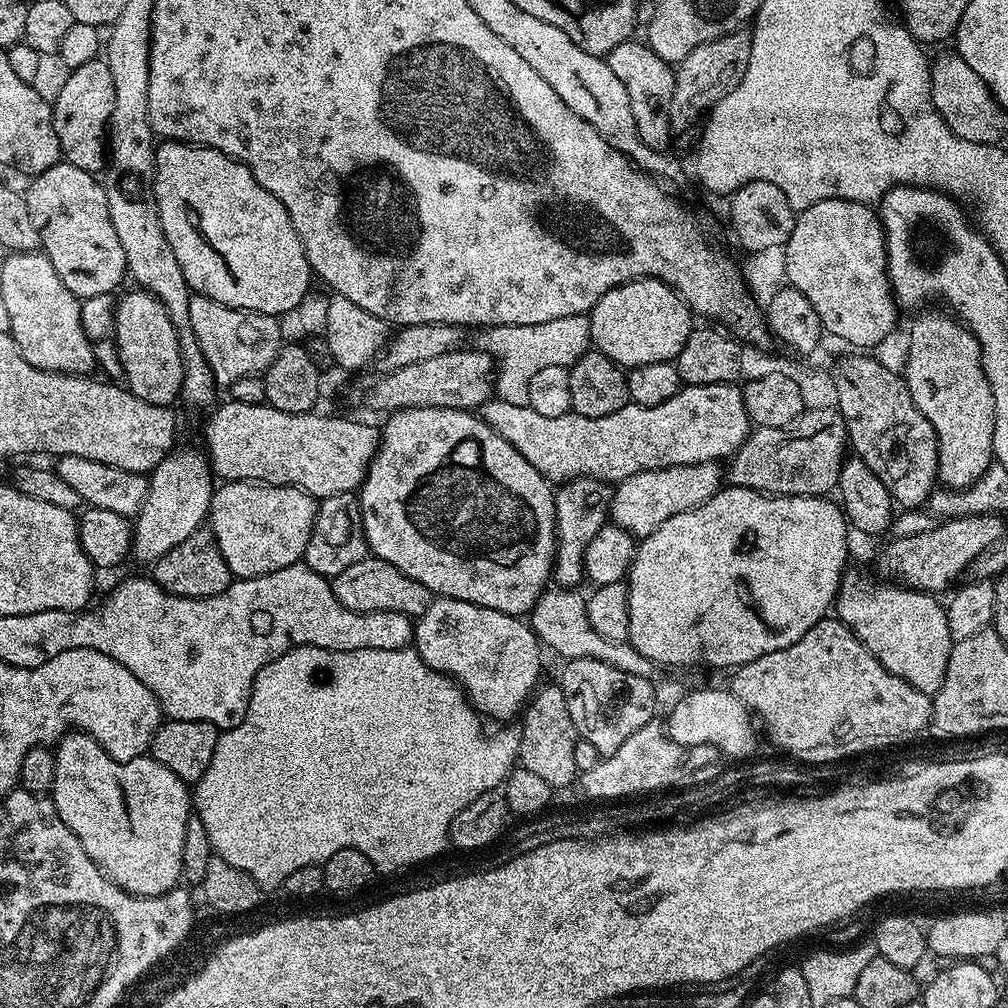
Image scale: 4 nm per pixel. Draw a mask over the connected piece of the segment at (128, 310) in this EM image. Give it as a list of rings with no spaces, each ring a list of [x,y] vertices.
[[[135,290],[122,295],[116,302],[116,327],[114,329],[114,339],[118,350],[118,358],[121,359],[123,370],[123,383],[138,398],[142,398],[151,404],[163,404],[165,406],[175,405],[175,400],[180,396],[182,386],[182,354],[178,346],[178,336],[175,326],[170,322],[170,316],[158,302],[148,292]]]

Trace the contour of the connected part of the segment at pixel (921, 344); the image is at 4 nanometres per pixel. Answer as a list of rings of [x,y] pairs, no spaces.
[[[947,311],[923,312],[912,324],[902,375],[914,406],[934,426],[940,451],[939,483],[951,489],[966,489],[994,461],[994,394],[982,366],[980,343],[971,330]]]

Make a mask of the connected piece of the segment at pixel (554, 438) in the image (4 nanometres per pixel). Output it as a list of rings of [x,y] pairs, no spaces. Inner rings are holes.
[[[735,383],[687,385],[681,387],[680,392],[674,394],[674,398],[670,398],[658,406],[651,408],[650,406],[629,402],[626,406],[622,406],[622,410],[614,410],[614,414],[606,414],[606,418],[586,418],[585,416],[579,416],[574,411],[566,412],[561,417],[546,418],[545,415],[538,414],[537,410],[530,408],[528,404],[514,406],[514,402],[506,402],[499,398],[493,398],[481,404],[478,409],[478,415],[498,434],[502,434],[502,438],[506,438],[506,442],[510,442],[510,446],[514,446],[514,450],[518,450],[518,454],[522,454],[522,458],[526,458],[526,462],[530,462],[530,466],[534,466],[534,470],[541,472],[550,482],[577,480],[579,476],[589,476],[595,480],[619,482],[646,470],[658,470],[659,468],[669,468],[670,466],[690,466],[691,464],[701,464],[702,462],[724,462],[737,452],[750,431],[750,421],[746,412],[746,406],[743,405],[743,394]]]

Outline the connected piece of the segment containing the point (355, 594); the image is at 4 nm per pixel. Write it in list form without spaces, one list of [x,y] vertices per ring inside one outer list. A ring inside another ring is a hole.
[[[369,555],[362,562],[354,562],[354,566],[346,566],[342,574],[331,577],[330,580],[334,594],[346,610],[355,612],[401,612],[407,616],[418,618],[426,614],[430,602],[434,599],[430,590],[422,586],[422,582],[414,582],[398,566],[390,566],[390,562],[379,560]]]

